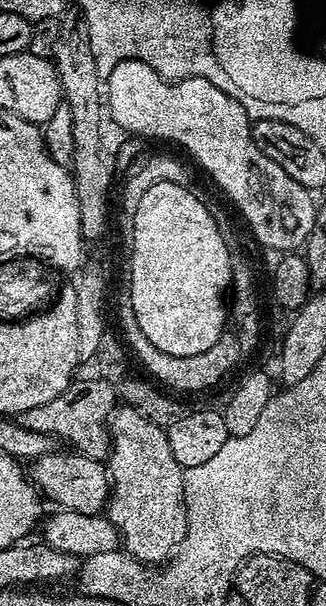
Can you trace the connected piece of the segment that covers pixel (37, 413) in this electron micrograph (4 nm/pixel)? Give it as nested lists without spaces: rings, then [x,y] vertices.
[[[95,377],[84,378],[81,382],[80,379],[74,380],[62,393],[54,396],[54,400],[38,404],[38,408],[26,408],[26,412],[18,416],[22,428],[52,434],[73,451],[91,458],[107,459],[110,453],[110,419],[118,401],[113,383],[103,377]]]

